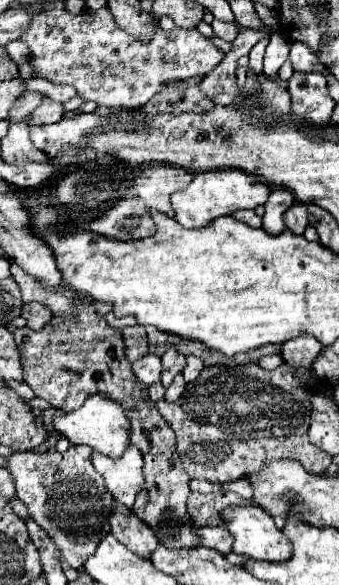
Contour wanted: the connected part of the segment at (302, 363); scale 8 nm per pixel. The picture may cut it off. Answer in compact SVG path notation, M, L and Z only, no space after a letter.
M299 336L281 344L281 356L293 368L307 368L319 356L321 348L313 336Z

